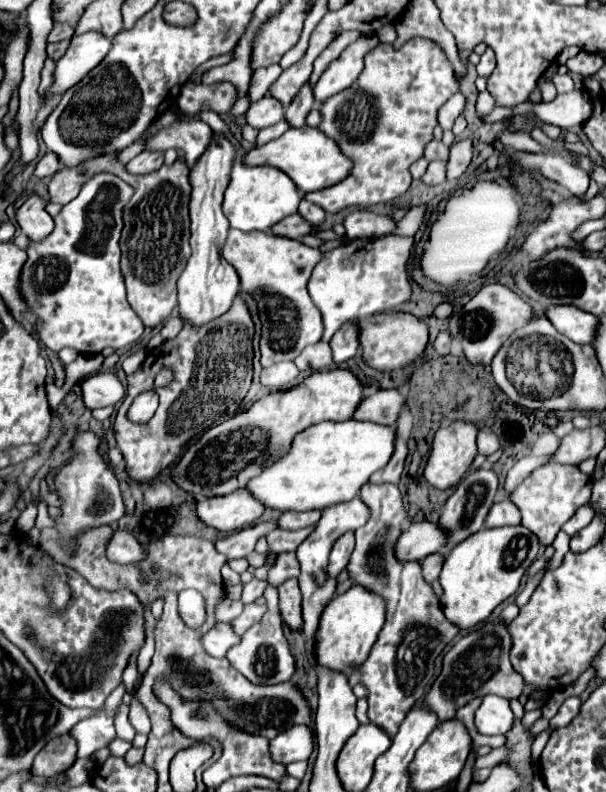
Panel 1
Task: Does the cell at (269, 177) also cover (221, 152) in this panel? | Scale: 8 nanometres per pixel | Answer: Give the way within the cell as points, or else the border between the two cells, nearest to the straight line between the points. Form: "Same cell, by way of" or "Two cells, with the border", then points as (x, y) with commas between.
Two cells, with the border (214, 134), (228, 138), (228, 141), (234, 146), (234, 158), (232, 168), (230, 169), (229, 185), (225, 190), (222, 203), (222, 211), (226, 216)

